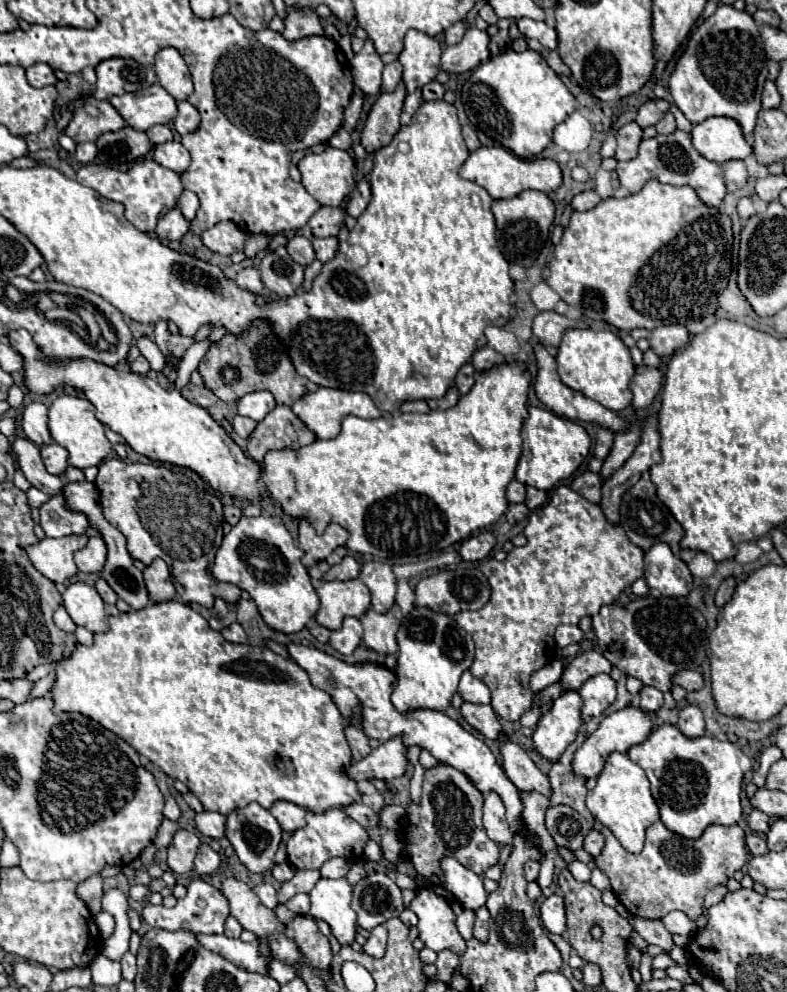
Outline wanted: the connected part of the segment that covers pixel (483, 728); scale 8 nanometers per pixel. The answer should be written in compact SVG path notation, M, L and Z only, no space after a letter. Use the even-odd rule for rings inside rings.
M462 703L462 717L484 737L498 739L502 733L502 725L498 717L494 715L490 705L474 705L474 703Z

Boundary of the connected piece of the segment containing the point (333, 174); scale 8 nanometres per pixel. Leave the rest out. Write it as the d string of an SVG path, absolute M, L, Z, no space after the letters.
M326 147L322 153L308 153L300 159L298 169L302 173L302 185L320 205L342 205L354 189L354 161L344 149Z

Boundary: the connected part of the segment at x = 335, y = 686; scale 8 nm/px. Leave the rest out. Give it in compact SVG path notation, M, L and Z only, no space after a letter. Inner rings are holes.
M288 645L288 653L292 659L306 669L306 673L312 679L312 685L326 691L334 703L338 705L340 713L348 719L354 717L354 707L362 707L362 717L360 717L360 729L364 731L366 737L378 739L378 741L388 741L392 737L400 737L406 747L418 745L420 749L430 751L440 763L446 763L450 767L460 769L482 793L494 791L500 795L506 807L506 819L510 823L512 833L524 833L524 821L520 821L520 813L524 811L524 803L520 797L520 789L512 785L512 781L506 777L504 769L496 761L496 755L490 751L490 747L462 729L454 719L440 711L428 711L428 709L418 709L410 713L398 713L396 707L392 705L390 697L394 691L394 673L388 671L386 667L380 665L350 665L344 663L336 657L330 657L314 647L306 645Z

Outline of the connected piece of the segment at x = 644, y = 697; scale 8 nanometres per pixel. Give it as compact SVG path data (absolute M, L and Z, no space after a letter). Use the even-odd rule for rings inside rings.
M642 687L640 691L640 709L646 713L656 713L664 705L662 693L656 687Z

